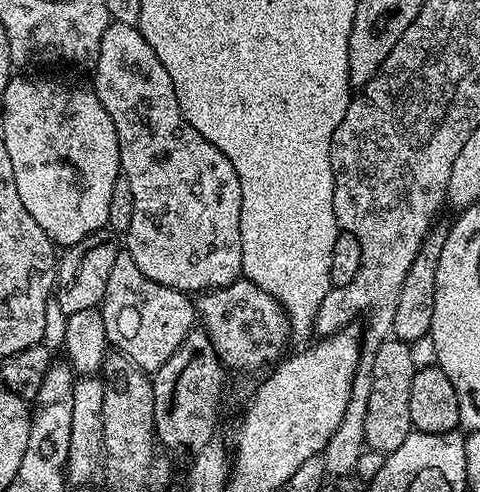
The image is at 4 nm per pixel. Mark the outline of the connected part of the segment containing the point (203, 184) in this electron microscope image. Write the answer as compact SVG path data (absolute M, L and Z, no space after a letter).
M111 22L104 30L104 38L100 38L100 58L92 69L94 84L92 90L100 98L104 110L108 110L108 118L112 118L112 126L116 126L116 138L120 146L121 175L128 178L128 186L132 186L132 222L124 233L124 248L129 252L132 262L140 266L140 270L152 282L160 282L169 288L176 288L187 294L201 294L212 288L223 288L242 276L242 239L240 238L240 206L242 205L242 191L240 178L228 162L228 158L219 148L212 146L208 138L204 138L184 118L180 110L180 102L176 98L176 90L172 86L172 78L168 78L168 70L164 70L164 62L156 58L156 50L148 46L142 33L133 24L116 24Z

